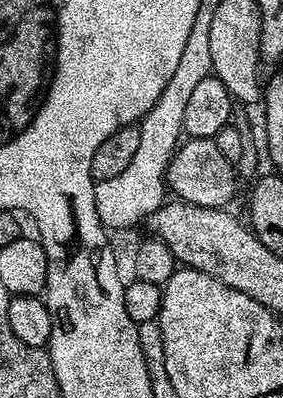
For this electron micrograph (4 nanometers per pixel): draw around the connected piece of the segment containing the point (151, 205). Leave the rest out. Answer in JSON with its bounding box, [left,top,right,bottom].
[95,25,212,231]

